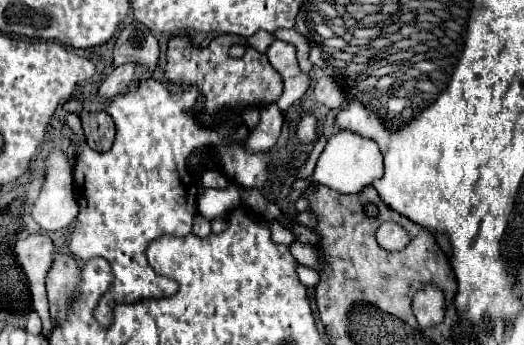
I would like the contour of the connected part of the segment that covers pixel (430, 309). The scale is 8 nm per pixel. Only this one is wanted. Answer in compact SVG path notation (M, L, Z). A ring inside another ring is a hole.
M421 288L413 296L413 314L421 328L431 328L445 318L445 296L439 288Z

